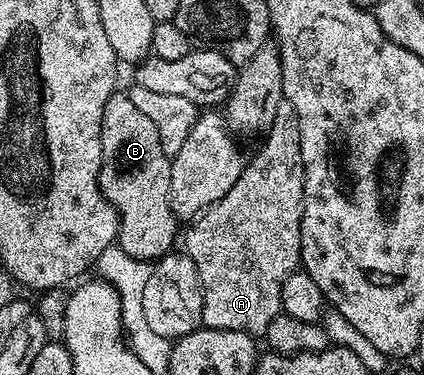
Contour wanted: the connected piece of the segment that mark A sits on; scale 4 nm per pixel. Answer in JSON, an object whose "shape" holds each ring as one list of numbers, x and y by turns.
{"shape":[[288,102,278,104,278,112,274,116,274,124,270,124,264,142,260,146,260,151,248,162,248,167,244,171,241,169,236,174,236,183,222,200,215,202,210,209,204,211,199,218,191,223,188,230,188,246,186,252,190,260,198,268,200,277,200,287,204,303,202,304,203,325,210,329,234,329,236,332,244,332,253,336,267,335,270,328,270,320,274,320,282,313,282,286,286,283,286,278,298,270,300,266,300,237,302,236,302,208,304,207,304,165,302,164,302,148,300,147,300,118,294,112,294,108]]}

